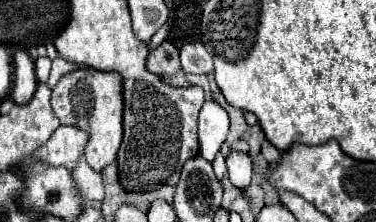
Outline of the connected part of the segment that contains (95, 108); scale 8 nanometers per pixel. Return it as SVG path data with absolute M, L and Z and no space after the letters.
M79 68L65 74L53 88L51 106L61 124L77 126L89 134L87 164L101 172L117 158L117 150L123 140L123 80L117 72L101 72L95 68Z

